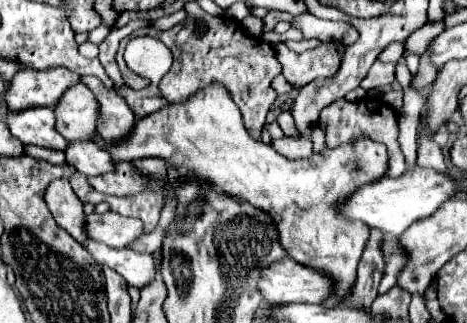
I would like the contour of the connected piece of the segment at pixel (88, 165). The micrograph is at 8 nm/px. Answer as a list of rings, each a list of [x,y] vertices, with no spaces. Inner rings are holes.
[[[71,140],[65,148],[65,162],[85,176],[99,176],[113,170],[109,152],[91,140]]]

